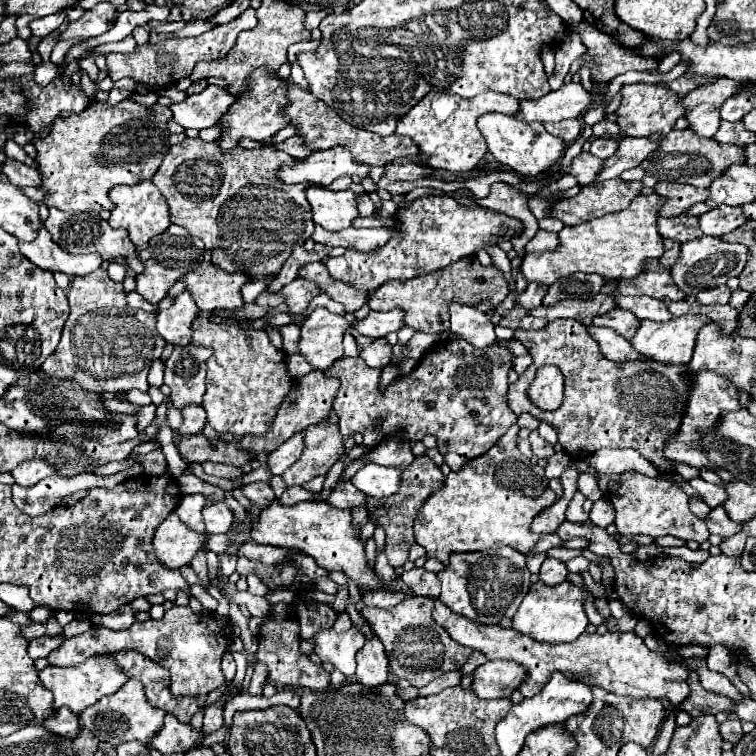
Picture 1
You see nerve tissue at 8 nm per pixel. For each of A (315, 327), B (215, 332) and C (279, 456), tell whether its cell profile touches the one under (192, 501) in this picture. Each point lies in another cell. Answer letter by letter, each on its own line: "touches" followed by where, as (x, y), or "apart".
A: apart
B: apart
C: apart

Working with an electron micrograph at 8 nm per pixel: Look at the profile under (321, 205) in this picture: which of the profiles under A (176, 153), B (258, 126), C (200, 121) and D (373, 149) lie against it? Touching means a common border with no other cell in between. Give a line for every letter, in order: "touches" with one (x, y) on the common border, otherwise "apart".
A: touches (309, 204)
B: apart
C: apart
D: apart

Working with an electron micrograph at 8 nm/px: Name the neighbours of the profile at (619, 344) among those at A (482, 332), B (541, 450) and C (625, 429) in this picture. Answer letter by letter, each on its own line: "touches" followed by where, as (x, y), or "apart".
A: apart
B: apart
C: touches (606, 356)

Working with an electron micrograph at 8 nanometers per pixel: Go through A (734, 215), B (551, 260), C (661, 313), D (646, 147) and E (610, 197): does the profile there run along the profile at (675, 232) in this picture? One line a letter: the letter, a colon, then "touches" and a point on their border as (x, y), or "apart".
A: touches (699, 225)
B: touches (657, 228)
C: apart
D: apart
E: apart

